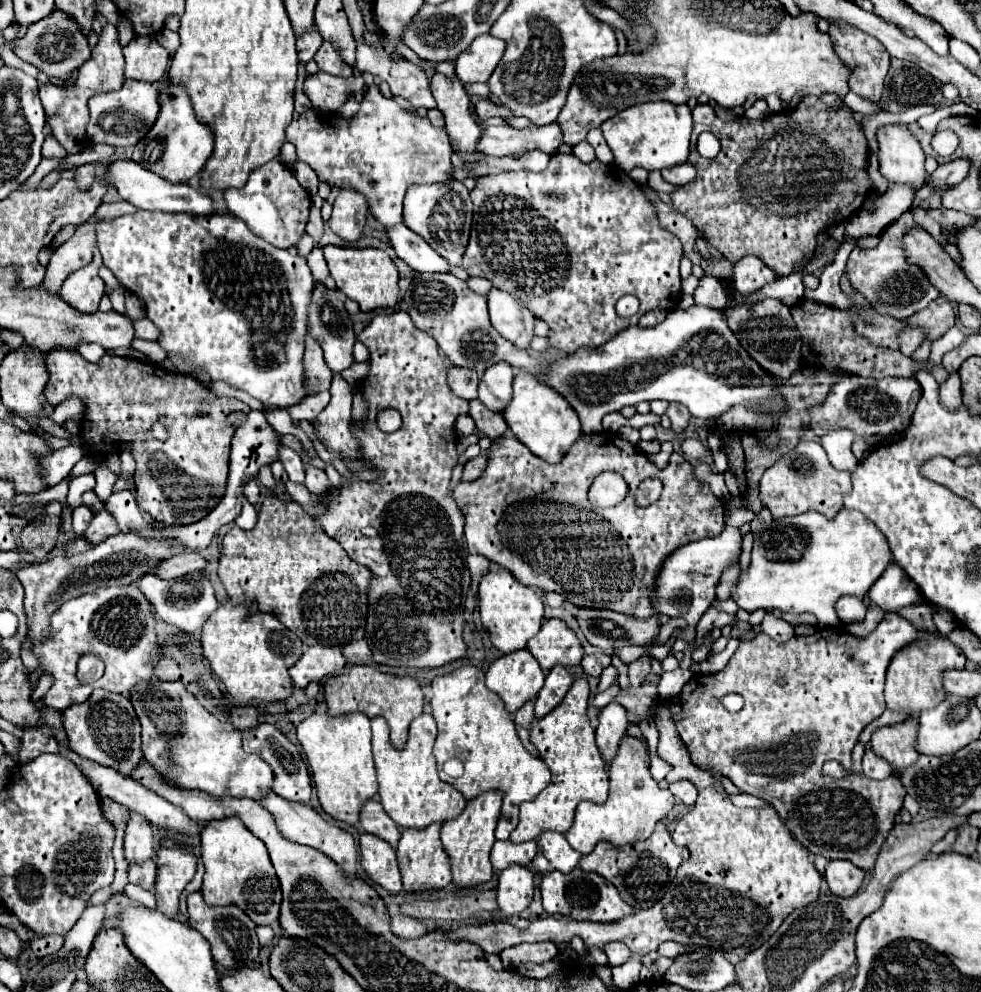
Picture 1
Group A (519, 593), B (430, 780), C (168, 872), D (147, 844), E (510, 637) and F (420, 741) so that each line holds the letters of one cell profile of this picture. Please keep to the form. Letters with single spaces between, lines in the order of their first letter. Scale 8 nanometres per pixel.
A E
B F
C
D

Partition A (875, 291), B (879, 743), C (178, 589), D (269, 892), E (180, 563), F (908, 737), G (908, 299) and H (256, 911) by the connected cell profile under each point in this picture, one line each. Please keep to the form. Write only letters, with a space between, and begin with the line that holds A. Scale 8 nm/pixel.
A G
B F
C
D H
E

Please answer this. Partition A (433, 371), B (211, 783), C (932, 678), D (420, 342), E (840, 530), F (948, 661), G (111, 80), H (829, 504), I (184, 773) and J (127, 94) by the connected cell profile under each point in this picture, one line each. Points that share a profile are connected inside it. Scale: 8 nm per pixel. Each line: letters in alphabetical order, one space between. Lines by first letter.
A D
B I
C F
E
G
H
J

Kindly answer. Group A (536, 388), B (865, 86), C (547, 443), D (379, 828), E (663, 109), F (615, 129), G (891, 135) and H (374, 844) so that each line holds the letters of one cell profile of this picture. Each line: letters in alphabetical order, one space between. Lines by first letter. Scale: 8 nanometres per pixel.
A C
B
D
E F
G
H

